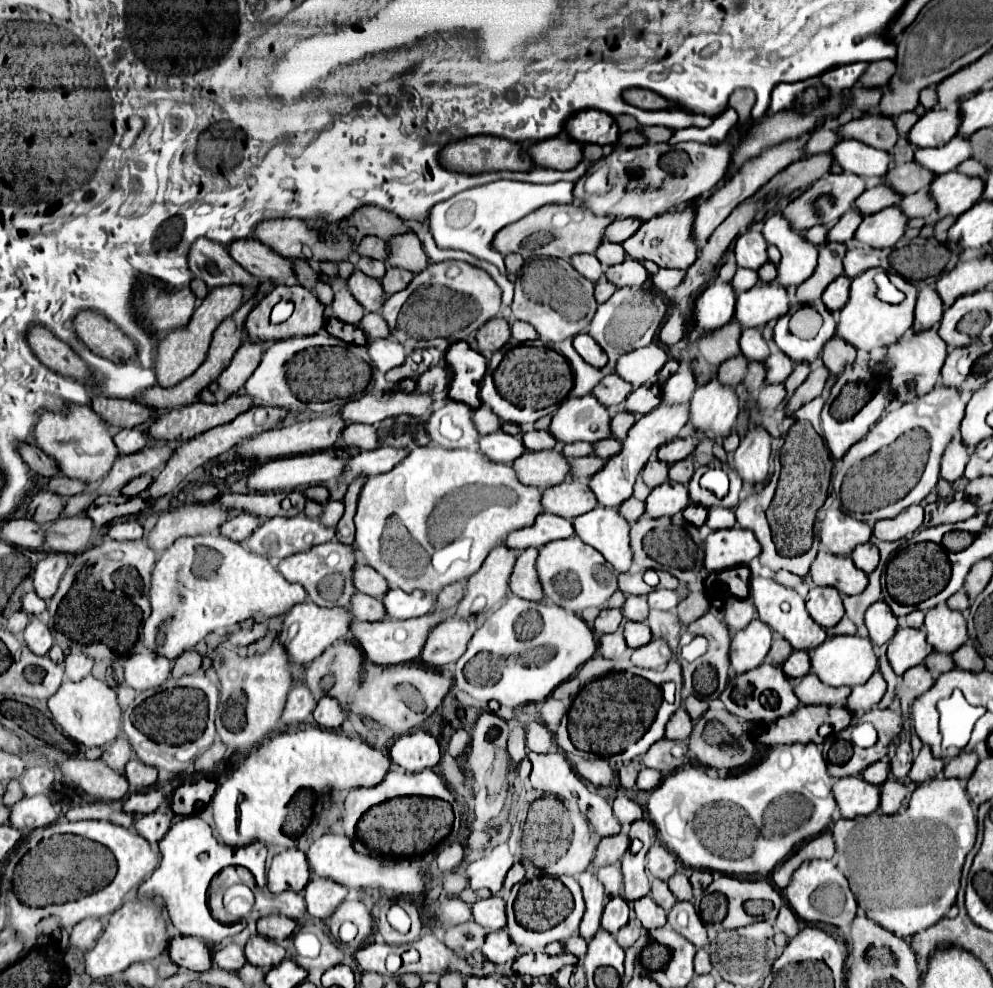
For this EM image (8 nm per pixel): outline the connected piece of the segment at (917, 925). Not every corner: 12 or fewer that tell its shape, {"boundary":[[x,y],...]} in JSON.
{"boundary":[[960,779],[838,819],[866,917],[912,937],[956,901],[976,815]]}

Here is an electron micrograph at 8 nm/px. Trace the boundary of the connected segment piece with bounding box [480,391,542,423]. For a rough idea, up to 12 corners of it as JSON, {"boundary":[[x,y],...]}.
{"boundary":[[498,391],[480,395],[502,421],[528,419],[534,423],[542,411],[524,411],[502,399]]}

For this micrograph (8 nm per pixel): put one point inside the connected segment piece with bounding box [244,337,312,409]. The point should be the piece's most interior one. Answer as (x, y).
(266, 387)

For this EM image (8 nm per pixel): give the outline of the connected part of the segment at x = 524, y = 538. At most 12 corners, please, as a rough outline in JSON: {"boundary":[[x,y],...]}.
{"boundary":[[550,513],[512,531],[506,547],[524,551],[574,535],[572,521]]}

